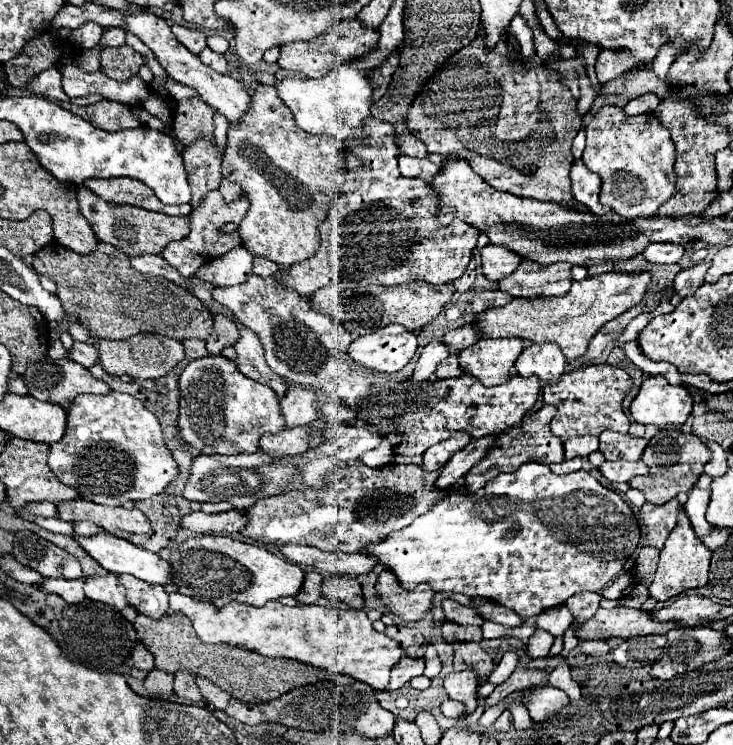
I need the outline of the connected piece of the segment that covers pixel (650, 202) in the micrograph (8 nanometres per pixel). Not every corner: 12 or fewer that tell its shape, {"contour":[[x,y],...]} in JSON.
{"contour":[[608,104],[582,160],[602,206],[652,216],[676,194],[676,146],[652,112]]}

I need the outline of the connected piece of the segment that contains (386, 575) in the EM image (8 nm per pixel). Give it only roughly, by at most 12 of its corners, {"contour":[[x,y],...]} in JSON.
{"contour":[[392,570],[376,582],[382,602],[406,622],[424,618],[434,590],[404,590]]}

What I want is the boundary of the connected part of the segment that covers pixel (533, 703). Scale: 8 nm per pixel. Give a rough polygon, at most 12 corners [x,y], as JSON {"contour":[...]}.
{"contour":[[554,686],[522,690],[532,720],[548,720],[568,706]]}

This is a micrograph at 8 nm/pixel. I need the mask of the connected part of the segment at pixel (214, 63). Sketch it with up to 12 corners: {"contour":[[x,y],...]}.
{"contour":[[204,48],[200,60],[218,74],[228,74],[224,56]]}

